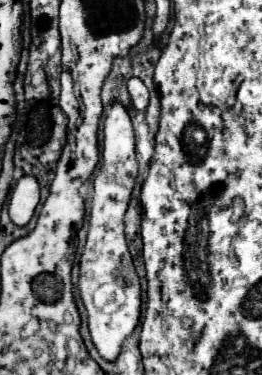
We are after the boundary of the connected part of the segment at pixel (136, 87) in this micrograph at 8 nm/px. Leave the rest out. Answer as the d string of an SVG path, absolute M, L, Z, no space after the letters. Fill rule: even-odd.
M132 77L126 81L126 86L132 100L132 106L136 110L146 110L148 106L148 90L145 84L137 77Z

